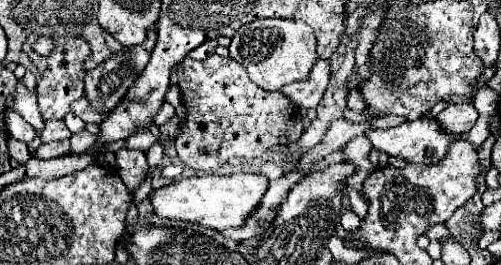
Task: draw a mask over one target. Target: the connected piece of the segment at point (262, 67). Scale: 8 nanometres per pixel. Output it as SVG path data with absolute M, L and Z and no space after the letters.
M257 19L243 25L231 39L229 55L241 63L253 83L265 91L281 91L283 85L289 85L299 79L307 79L317 53L315 53L315 35L303 21L287 19Z

